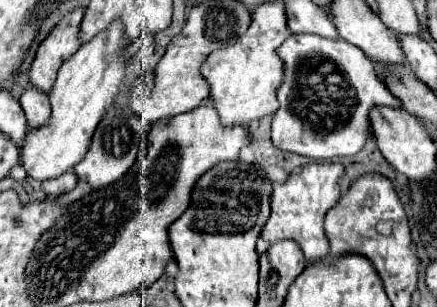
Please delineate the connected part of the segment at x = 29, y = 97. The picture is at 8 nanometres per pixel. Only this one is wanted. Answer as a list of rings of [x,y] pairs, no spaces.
[[[29,87],[23,95],[21,95],[21,107],[25,111],[25,117],[29,121],[31,127],[41,127],[49,121],[51,117],[51,105],[49,105],[49,97],[35,89],[35,87]]]

